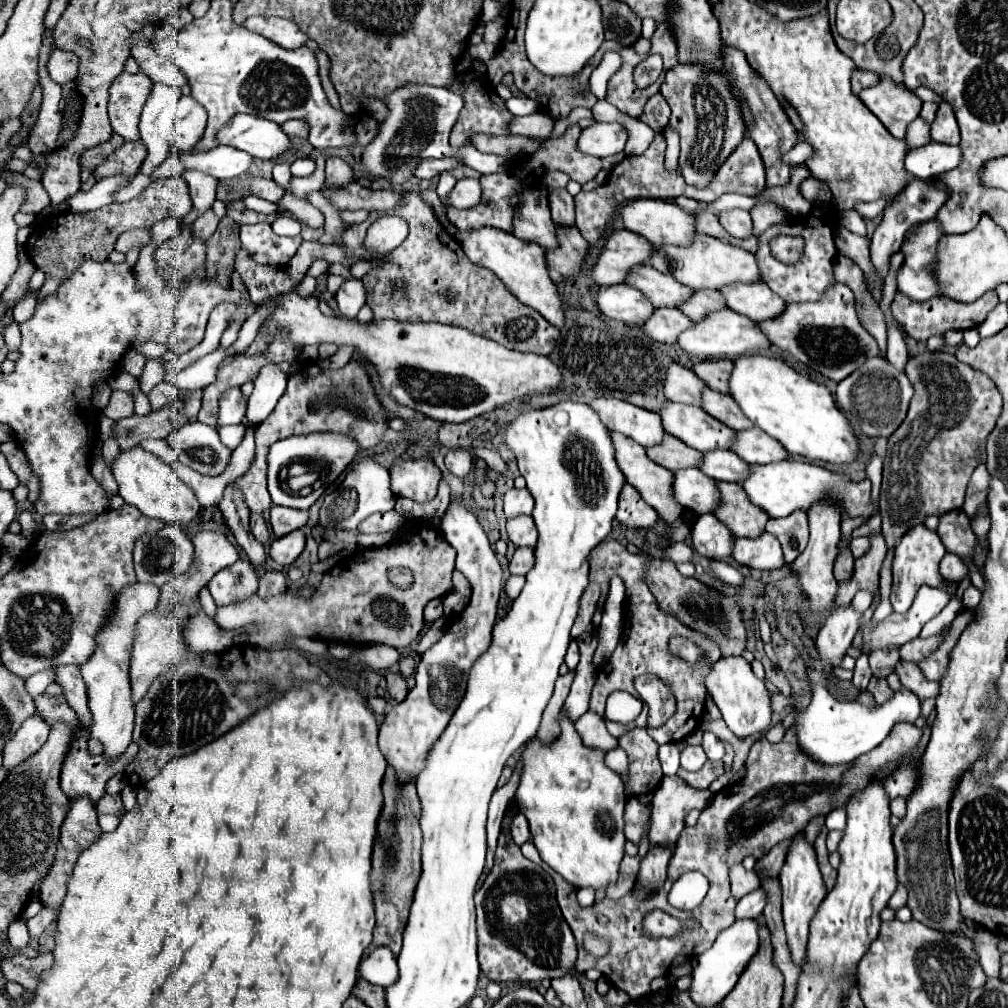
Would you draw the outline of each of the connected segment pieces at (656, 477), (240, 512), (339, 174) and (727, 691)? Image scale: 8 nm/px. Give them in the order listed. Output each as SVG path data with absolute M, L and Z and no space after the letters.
M616 431L610 433L610 439L612 439L614 451L616 451L616 463L620 465L620 471L624 473L626 483L630 483L632 487L636 487L638 493L642 495L642 499L644 499L648 505L652 505L652 507L660 513L660 517L662 517L664 521L672 523L672 521L680 519L682 509L680 509L680 505L676 505L676 503L672 501L672 471L668 471L668 469L656 465L654 461L650 461L650 459L646 457L646 453L644 453L644 447L638 445L636 441L632 441L632 439L628 439L628 437L616 433Z
M226 487L224 497L222 497L218 507L220 507L224 523L228 527L232 527L238 545L250 557L250 563L256 565L256 567L264 565L266 563L266 553L264 553L264 547L250 533L250 527L248 527L250 513L248 513L248 507L244 505L244 497L240 497L240 493L236 493L234 487Z
M340 157L326 159L326 183L324 185L344 185L352 181L352 169Z
M720 657L714 663L708 663L708 673L704 675L704 687L718 705L722 719L730 727L730 731L744 739L752 733L766 731L770 723L770 697L762 679L758 679L744 657Z

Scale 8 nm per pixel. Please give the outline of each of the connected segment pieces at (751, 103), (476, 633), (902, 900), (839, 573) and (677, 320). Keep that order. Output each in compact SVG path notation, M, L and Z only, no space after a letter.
M722 45L720 57L726 65L726 69L730 71L736 87L740 89L740 97L746 101L750 113L752 113L752 127L750 127L750 137L754 139L754 143L760 149L760 155L764 157L764 165L766 165L766 173L768 173L768 187L782 187L790 183L790 175L792 169L796 167L794 163L784 163L782 155L788 153L792 147L796 147L798 143L798 133L796 129L792 129L792 123L788 121L786 113L780 109L780 103L776 99L776 95L768 89L766 81L750 67L750 63L746 61L746 55L730 45Z
M460 499L450 501L440 531L444 539L456 549L456 569L470 581L472 585L472 599L466 609L458 615L458 619L448 627L444 637L434 643L420 659L416 667L416 685L410 689L404 703L392 707L382 725L378 735L378 747L388 761L390 767L396 769L398 781L404 785L412 777L416 777L424 767L432 745L440 739L444 729L448 727L454 711L458 709L464 693L468 671L474 661L484 653L484 649L492 643L492 627L496 623L496 605L502 591L502 569L496 559L496 553L490 549L490 541L478 523L474 511Z
M898 885L898 889L896 889L896 893L890 897L890 901L888 901L888 907L890 909L900 909L900 907L904 907L906 905L906 889L904 889L904 885Z
M842 549L834 561L834 577L840 579L848 579L852 575L852 565L854 565L854 557L850 553L850 549Z
M662 307L654 309L654 313L640 325L640 331L652 341L676 343L678 333L684 331L688 325L692 325L692 321L678 313L678 309Z

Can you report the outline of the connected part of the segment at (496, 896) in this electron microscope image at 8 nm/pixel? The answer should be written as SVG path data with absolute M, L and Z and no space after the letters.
M500 835L496 859L490 875L486 877L484 885L476 893L476 925L478 925L478 961L482 973L490 981L522 981L522 983L536 983L536 981L550 981L556 977L566 975L566 971L574 969L576 961L576 939L564 921L560 907L556 903L556 889L554 881L548 873L544 873L538 865L528 861L520 847L508 837Z

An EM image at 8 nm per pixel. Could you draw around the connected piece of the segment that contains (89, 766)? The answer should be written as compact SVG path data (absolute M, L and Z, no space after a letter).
M80 733L80 741L76 741L76 749L72 749L72 753L68 755L68 761L64 761L64 769L60 775L60 785L62 791L68 795L68 799L78 799L78 797L88 797L94 805L98 803L98 799L104 795L104 785L106 781L124 771L124 767L136 757L138 747L132 743L124 757L120 757L120 761L116 761L116 765L108 767L104 765L104 759L98 757L90 757L88 755L88 747L86 747L86 733Z

